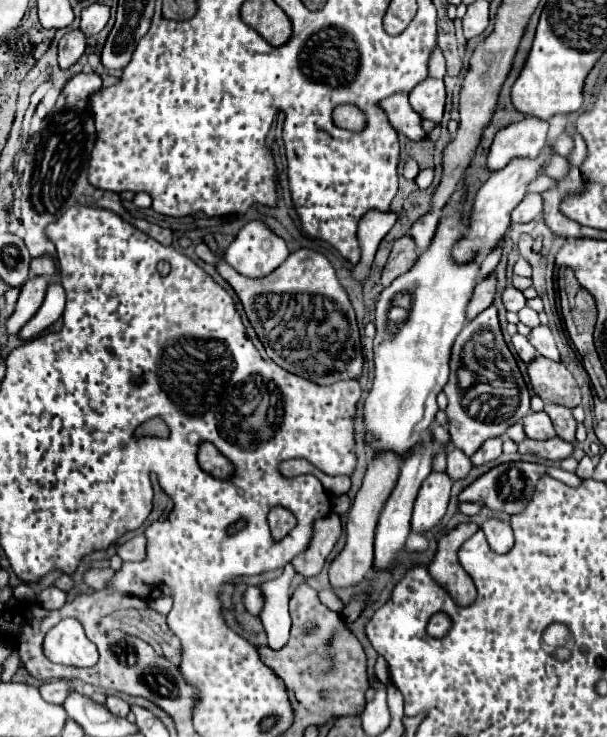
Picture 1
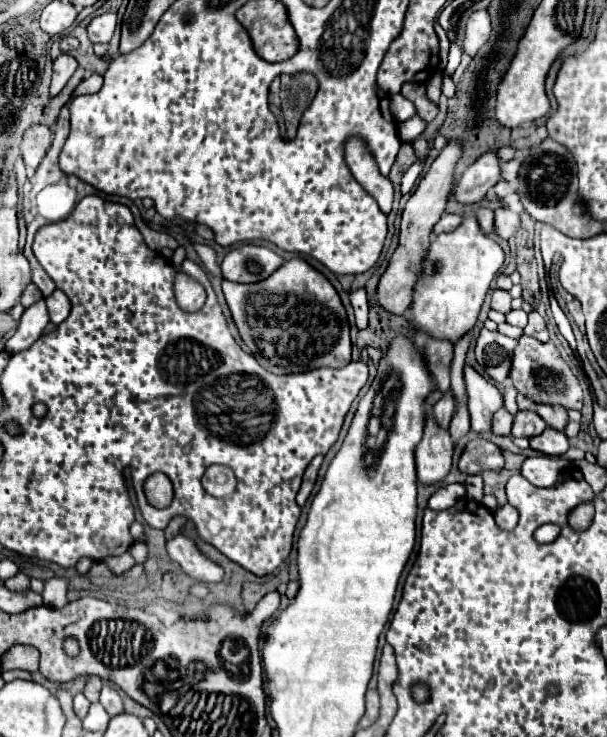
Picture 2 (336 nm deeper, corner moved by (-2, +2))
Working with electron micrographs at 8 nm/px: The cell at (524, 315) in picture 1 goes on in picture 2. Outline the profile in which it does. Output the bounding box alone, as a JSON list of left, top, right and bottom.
[507,310,527,328]

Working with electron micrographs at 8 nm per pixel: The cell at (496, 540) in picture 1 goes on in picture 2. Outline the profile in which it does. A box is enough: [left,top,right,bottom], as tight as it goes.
[493,504,519,530]

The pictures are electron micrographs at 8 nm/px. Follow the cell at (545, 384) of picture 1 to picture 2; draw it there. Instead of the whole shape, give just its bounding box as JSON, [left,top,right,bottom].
[511,336,583,410]

